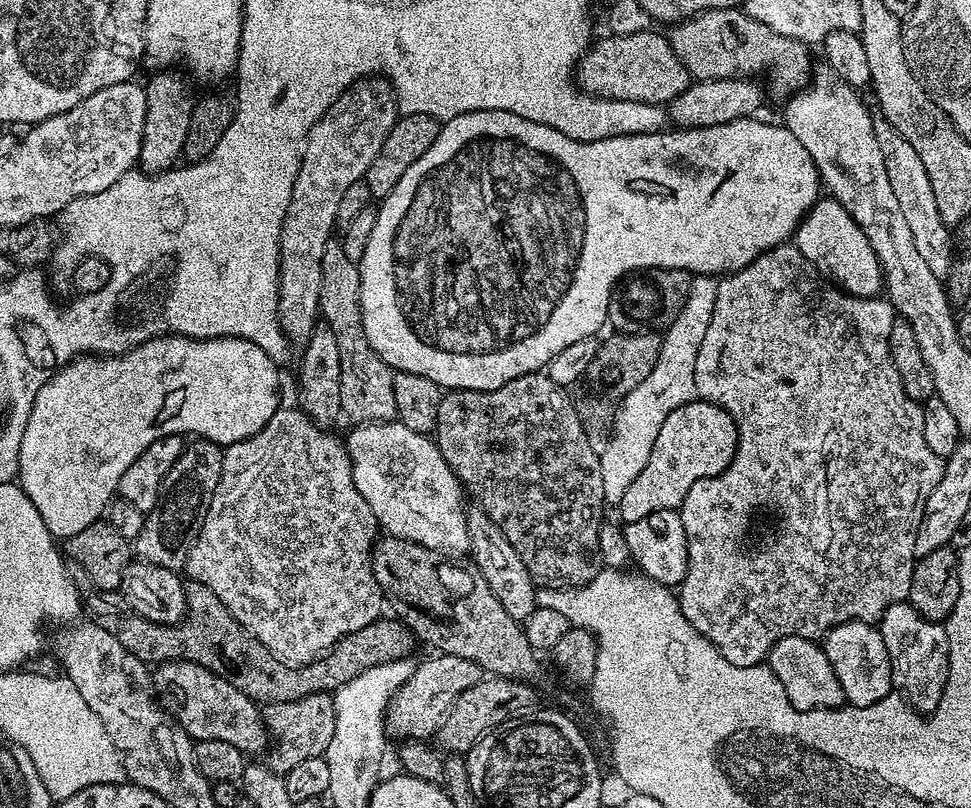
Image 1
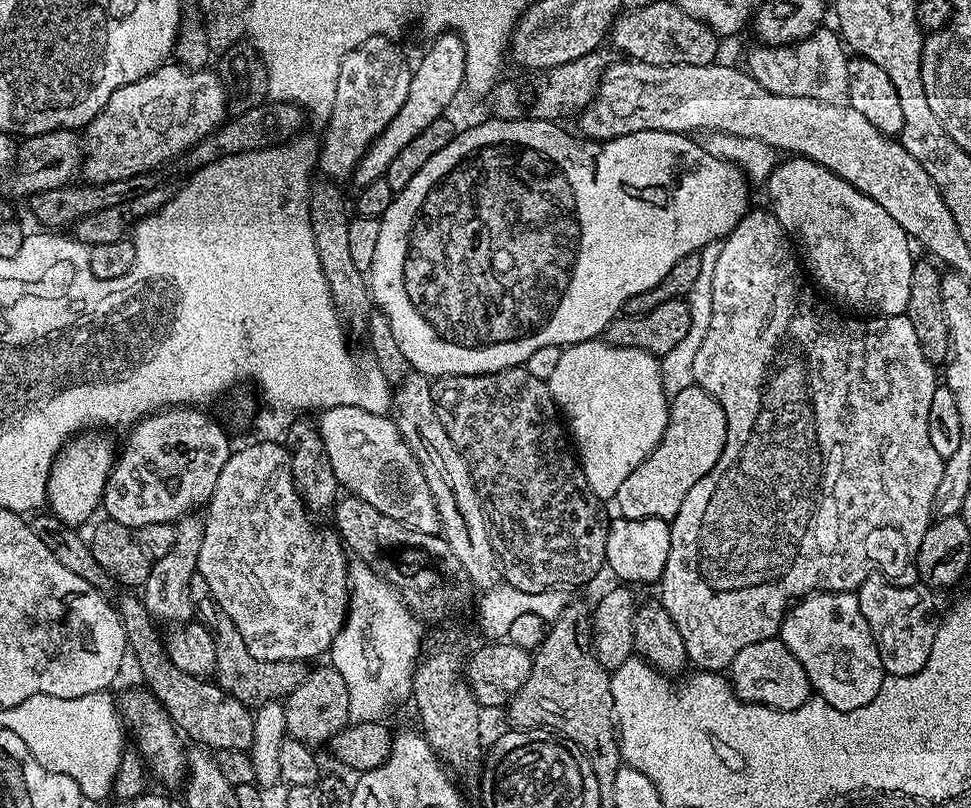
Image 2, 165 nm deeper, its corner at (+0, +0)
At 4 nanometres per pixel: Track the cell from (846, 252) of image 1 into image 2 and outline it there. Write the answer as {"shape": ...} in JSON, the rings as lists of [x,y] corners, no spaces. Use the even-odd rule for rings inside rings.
{"shape":[[[788,158],[768,176],[768,200],[770,211],[776,215],[778,222],[794,241],[795,247],[808,255],[806,268],[809,273],[820,279],[819,287],[829,292],[836,300],[849,304],[856,314],[875,314],[877,316],[902,316],[907,313],[910,298],[910,274],[914,263],[913,245],[910,238],[866,194],[862,194],[850,182],[838,174],[826,170],[821,164],[803,158]]]}

